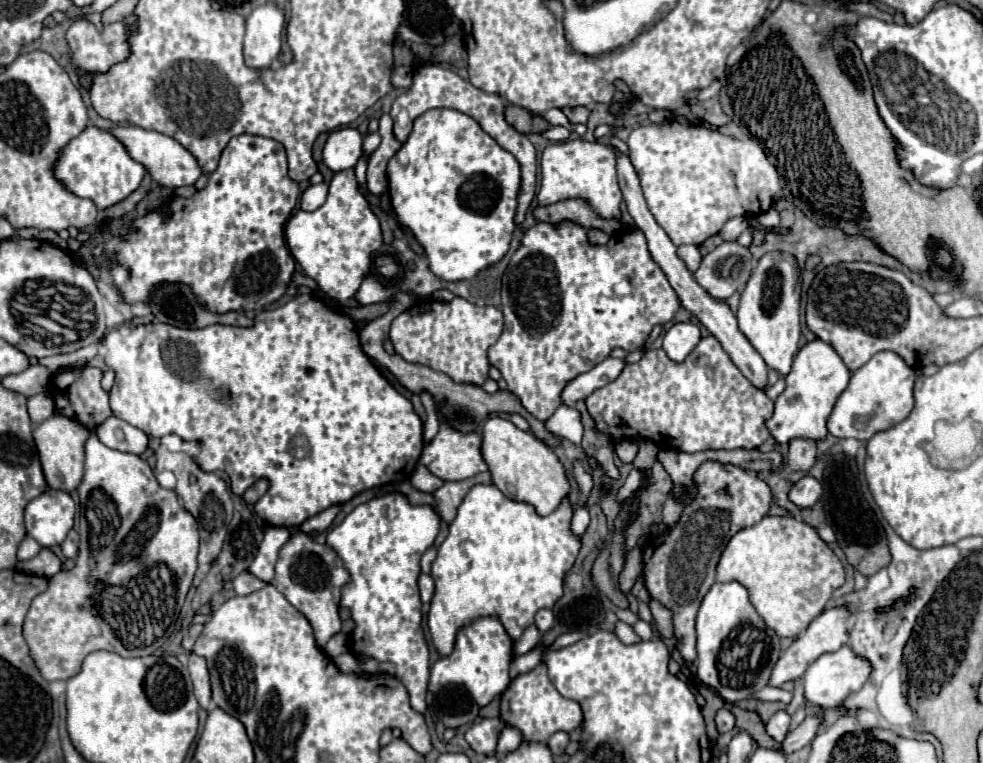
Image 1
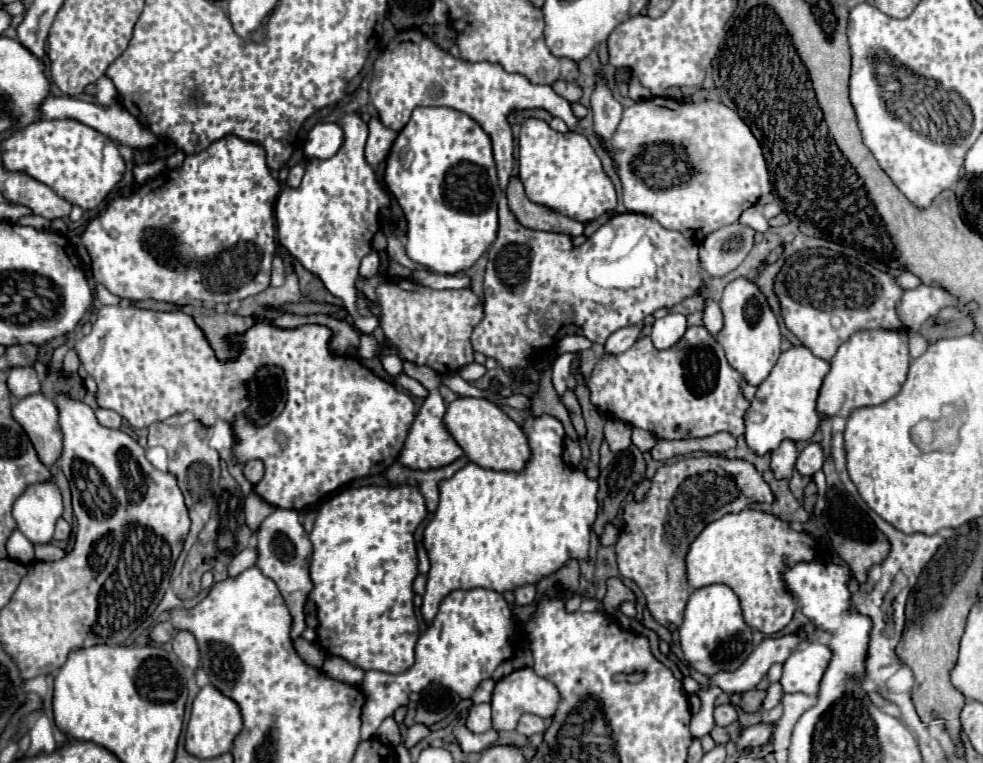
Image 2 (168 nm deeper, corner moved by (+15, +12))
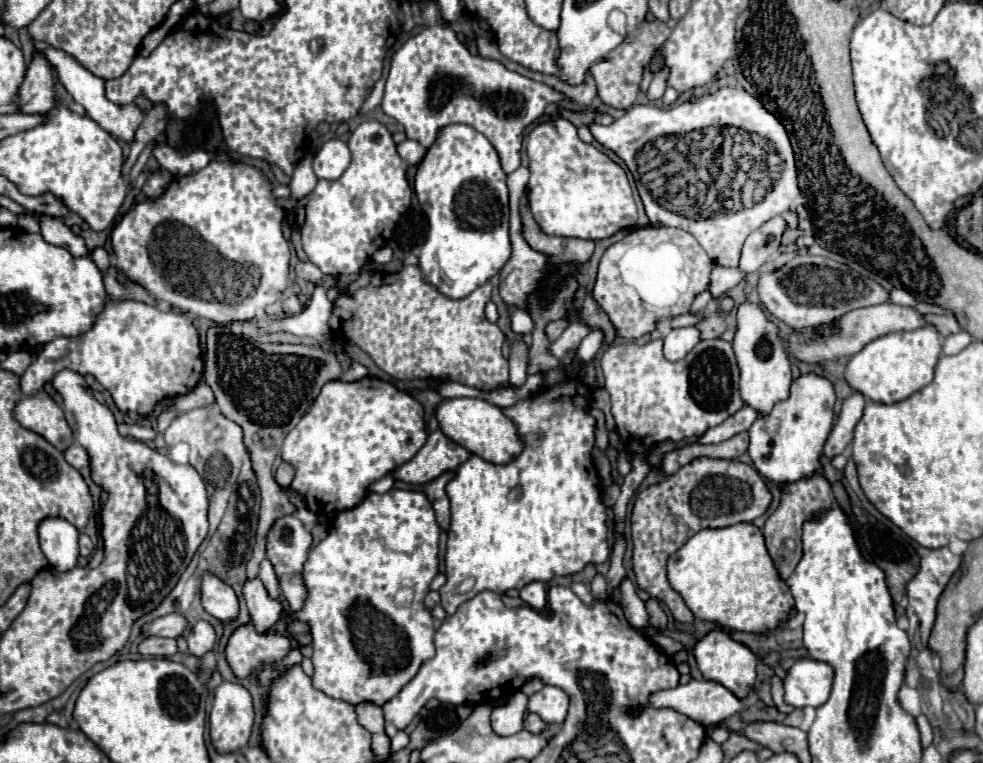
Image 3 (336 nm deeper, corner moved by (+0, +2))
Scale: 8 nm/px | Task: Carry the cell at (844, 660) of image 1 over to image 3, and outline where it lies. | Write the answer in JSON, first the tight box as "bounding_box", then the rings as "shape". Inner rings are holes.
{"bounding_box":[782,659,834,707],"shape":[[[798,659],[782,679],[784,701],[792,707],[820,707],[832,689],[834,671],[828,663],[814,659]]]}

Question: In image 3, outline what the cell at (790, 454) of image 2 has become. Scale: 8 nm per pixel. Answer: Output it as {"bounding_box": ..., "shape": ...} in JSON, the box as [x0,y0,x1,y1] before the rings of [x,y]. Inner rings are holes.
{"bounding_box":[762,475,834,579],"shape":[[[814,475],[808,479],[800,479],[796,483],[782,485],[782,497],[776,511],[766,519],[762,527],[762,535],[766,541],[766,549],[778,569],[780,579],[788,579],[796,569],[802,557],[802,525],[818,511],[828,511],[834,505],[834,495],[830,483],[822,475]]]}

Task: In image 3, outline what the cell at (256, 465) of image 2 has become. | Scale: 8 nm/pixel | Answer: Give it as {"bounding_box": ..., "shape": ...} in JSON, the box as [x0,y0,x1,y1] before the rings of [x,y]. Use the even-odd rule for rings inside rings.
{"bounding_box":[276,461,294,487],"shape":[[[282,461],[280,463],[280,467],[278,467],[278,471],[276,471],[276,483],[280,485],[280,487],[288,487],[290,483],[292,483],[292,479],[294,479],[294,467],[290,465],[290,463],[286,463],[286,461]]]}

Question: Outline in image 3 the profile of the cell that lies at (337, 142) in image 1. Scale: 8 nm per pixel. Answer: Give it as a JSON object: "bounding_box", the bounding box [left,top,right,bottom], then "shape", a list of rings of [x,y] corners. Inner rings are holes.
{"bounding_box":[314,139,350,181],"shape":[[[340,139],[326,141],[314,157],[314,173],[318,179],[336,181],[348,169],[350,155],[348,145]]]}

